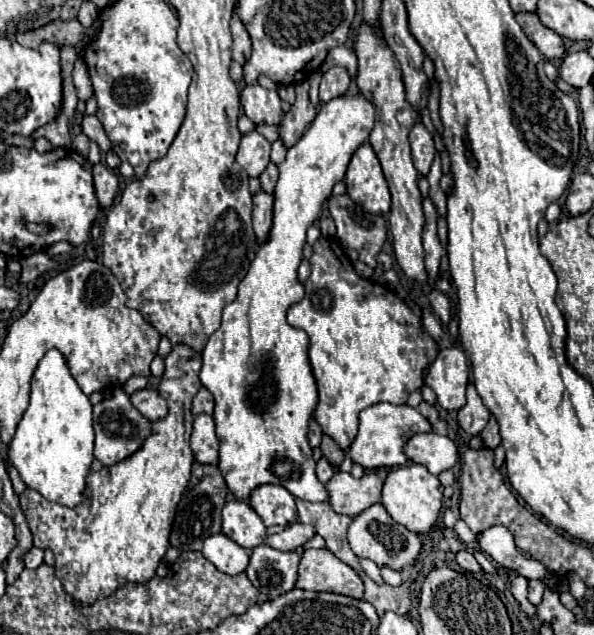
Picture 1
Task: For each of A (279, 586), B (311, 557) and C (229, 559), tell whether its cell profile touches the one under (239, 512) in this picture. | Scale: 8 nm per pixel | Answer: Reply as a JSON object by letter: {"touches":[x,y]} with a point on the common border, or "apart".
{"A":{"touches":[257,546]},"B":"apart","C":{"touches":[234,542]}}

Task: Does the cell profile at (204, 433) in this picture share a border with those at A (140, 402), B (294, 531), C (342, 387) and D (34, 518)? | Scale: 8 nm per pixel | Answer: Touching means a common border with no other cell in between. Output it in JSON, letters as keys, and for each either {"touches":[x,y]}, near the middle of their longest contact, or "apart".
{"A":"apart","B":"apart","C":"apart","D":{"touches":[190,440]}}

